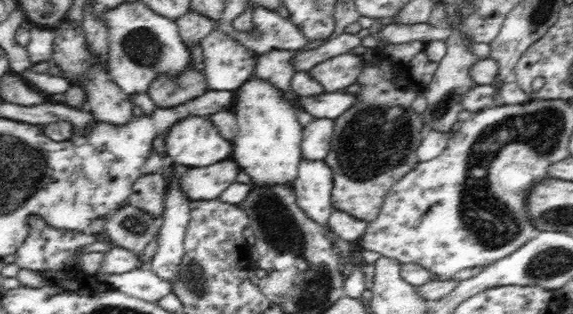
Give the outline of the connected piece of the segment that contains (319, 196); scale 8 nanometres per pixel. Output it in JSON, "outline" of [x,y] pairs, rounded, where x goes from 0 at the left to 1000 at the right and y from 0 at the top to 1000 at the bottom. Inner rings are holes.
{"outline":[[[525,503],[518,564],[511,573],[511,611],[524,666],[557,717],[572,710],[579,682],[581,592],[579,538],[569,513]]]}

